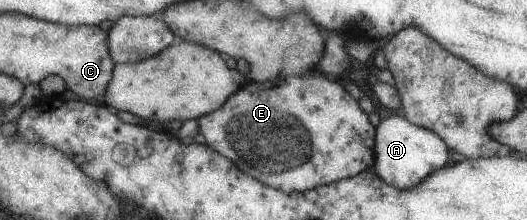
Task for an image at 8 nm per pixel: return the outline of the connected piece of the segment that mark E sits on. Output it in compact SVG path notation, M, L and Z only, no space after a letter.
M309 72L306 75L295 75L286 77L268 78L263 82L246 81L242 84L217 110L211 111L201 118L196 118L198 122L198 131L204 137L206 145L214 151L218 151L220 155L226 155L226 159L234 159L234 163L238 163L238 171L246 171L246 175L260 181L268 187L278 189L278 191L286 191L289 193L302 193L302 191L310 191L318 185L326 185L332 181L340 181L346 177L354 177L356 173L362 171L372 171L374 158L376 157L376 148L374 147L374 127L370 125L368 117L362 113L362 109L358 107L356 99L352 97L350 101L350 93L338 82L329 81L323 74Z

